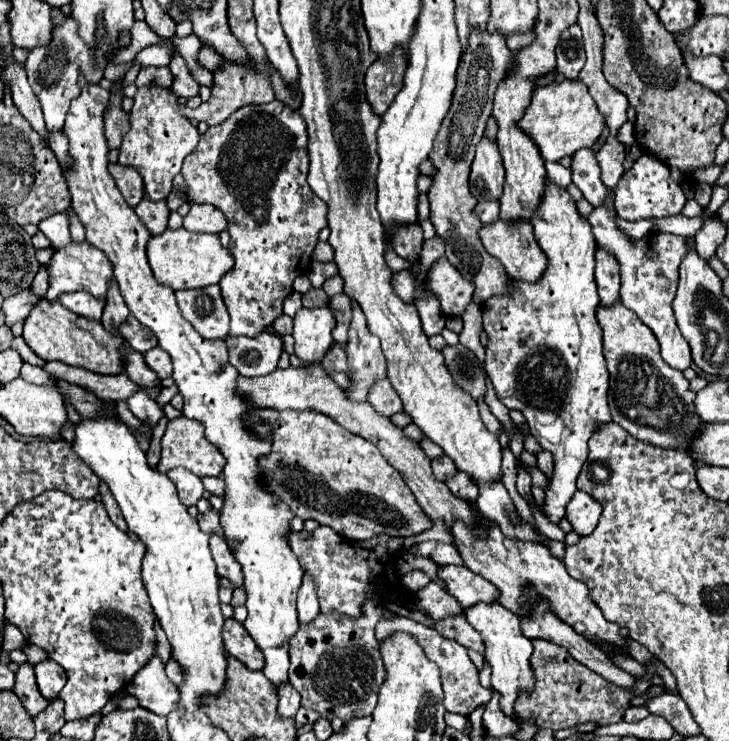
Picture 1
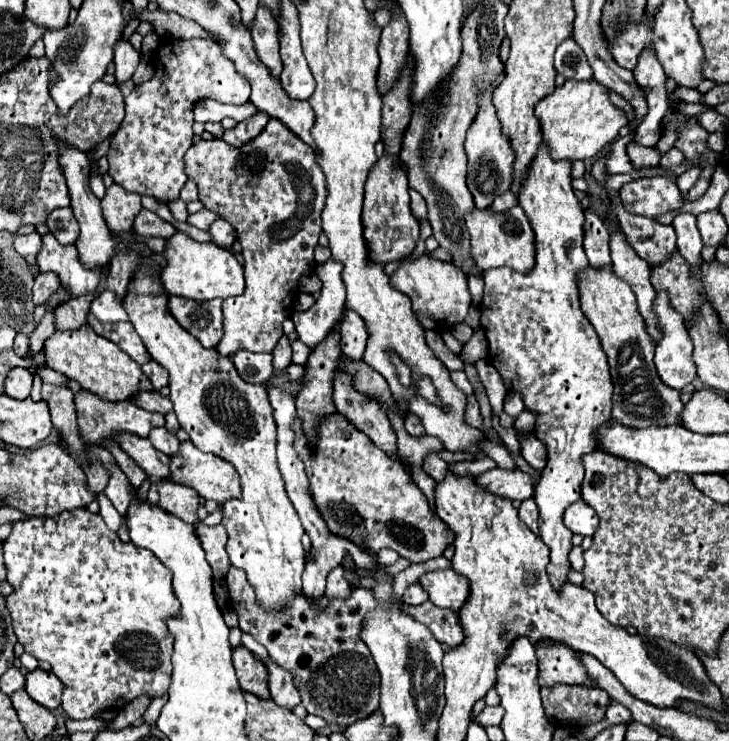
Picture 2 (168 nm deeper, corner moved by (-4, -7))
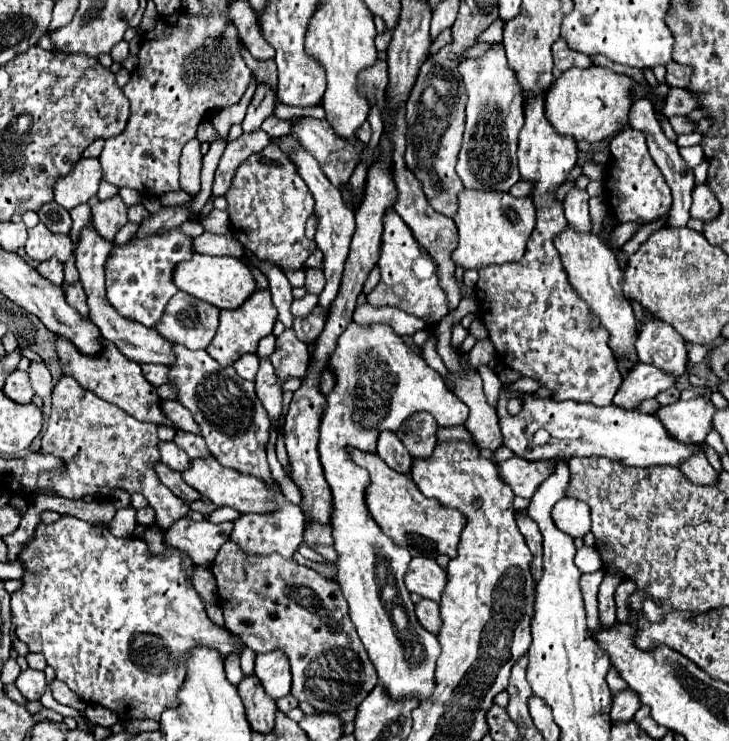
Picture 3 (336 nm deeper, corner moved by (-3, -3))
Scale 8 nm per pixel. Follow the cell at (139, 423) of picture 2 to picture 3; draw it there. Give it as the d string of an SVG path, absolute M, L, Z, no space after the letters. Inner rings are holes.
M63 375L53 387L51 417L47 423L47 431L41 437L41 449L39 449L39 453L49 453L59 457L63 461L63 467L55 471L39 473L39 489L51 491L53 495L65 497L65 499L83 499L85 495L93 495L95 499L105 499L105 493L109 493L111 489L123 489L129 495L141 493L149 501L149 505L155 509L157 525L167 529L173 521L189 513L189 505L177 499L155 475L155 447L157 445L159 445L159 437L157 437L157 427L153 423L141 423L133 419L119 407L99 399L95 393L81 387L73 377Z

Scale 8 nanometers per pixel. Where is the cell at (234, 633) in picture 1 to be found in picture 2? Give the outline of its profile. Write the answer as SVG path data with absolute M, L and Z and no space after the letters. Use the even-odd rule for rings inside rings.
M244 645L232 649L232 659L234 659L234 669L238 675L238 683L244 691L254 693L262 699L268 699L268 669L266 663L256 659L252 651L248 651Z

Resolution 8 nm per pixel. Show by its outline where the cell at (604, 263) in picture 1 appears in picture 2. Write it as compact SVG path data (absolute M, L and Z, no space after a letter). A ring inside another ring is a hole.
M586 211L586 223L584 223L584 249L590 261L590 267L594 269L612 269L610 259L610 247L608 247L608 227L604 219L594 215L592 211Z

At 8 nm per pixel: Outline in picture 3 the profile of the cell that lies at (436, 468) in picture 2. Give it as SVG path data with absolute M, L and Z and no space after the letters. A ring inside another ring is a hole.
M419 411L403 421L403 425L397 431L397 437L413 457L429 457L437 445L435 433L437 433L435 419L429 413Z

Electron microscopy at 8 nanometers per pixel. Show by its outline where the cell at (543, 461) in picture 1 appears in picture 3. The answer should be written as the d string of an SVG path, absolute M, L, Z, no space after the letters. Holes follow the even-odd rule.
M507 385L501 387L497 399L497 417L499 427L505 439L505 447L509 447L515 455L537 461L537 459L571 459L571 457L607 457L631 467L651 467L651 465L679 465L695 449L701 445L683 445L667 435L661 421L655 415L641 411L625 411L613 405L597 407L591 403L575 403L563 401L555 403L553 399L537 399L533 393L521 395L521 411L517 415L507 413L507 399L515 391L507 391ZM545 429L549 433L549 441L545 445L537 445L533 435Z

